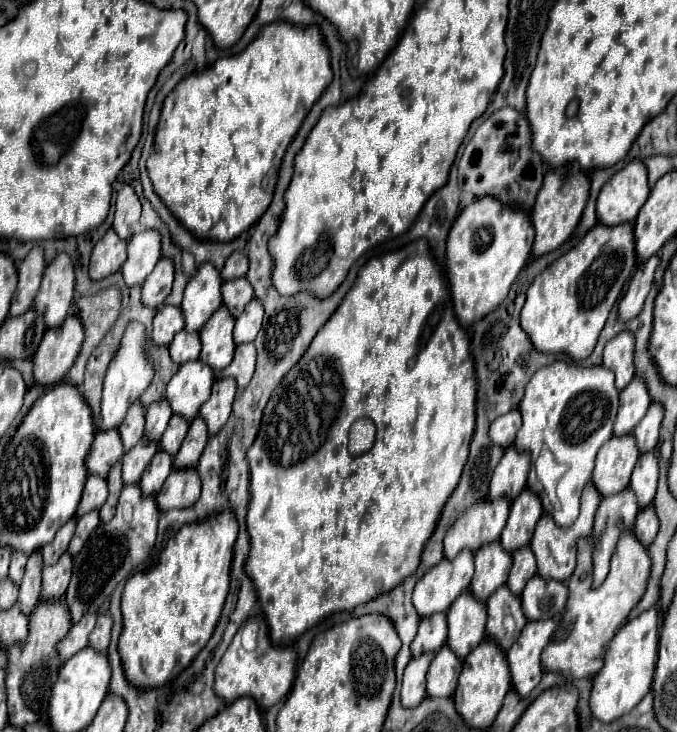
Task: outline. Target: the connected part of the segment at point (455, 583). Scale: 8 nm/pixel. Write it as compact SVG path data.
M468 549L460 551L456 559L440 561L428 569L428 573L416 583L414 605L420 617L430 617L434 613L444 613L452 601L470 585L474 573L474 561Z

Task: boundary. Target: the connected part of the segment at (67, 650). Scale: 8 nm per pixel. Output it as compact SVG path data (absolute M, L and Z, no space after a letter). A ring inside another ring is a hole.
M90 613L90 615L84 615L70 631L68 635L56 645L56 651L60 655L62 661L68 661L68 657L72 657L74 653L78 653L80 649L84 649L88 645L88 635L90 631L94 629L94 623L96 623L96 615Z

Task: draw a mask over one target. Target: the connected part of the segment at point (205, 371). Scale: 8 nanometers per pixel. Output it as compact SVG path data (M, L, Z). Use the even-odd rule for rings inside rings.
M202 361L180 365L166 385L166 399L172 407L172 413L192 421L198 415L200 405L210 397L212 383L214 371Z

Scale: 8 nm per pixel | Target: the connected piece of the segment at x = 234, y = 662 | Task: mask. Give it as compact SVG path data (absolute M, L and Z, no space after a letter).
M258 615L254 617L254 621L258 623L258 645L254 651L246 651L242 647L242 637L240 631L236 633L236 637L232 639L230 647L226 649L224 657L220 659L218 667L216 667L216 681L214 681L214 693L218 697L222 697L226 703L236 701L236 697L254 697L256 703L260 705L260 709L268 709L274 707L278 701L282 701L290 687L292 681L296 677L296 649L290 645L272 645L272 641L268 639L268 627L266 621Z

